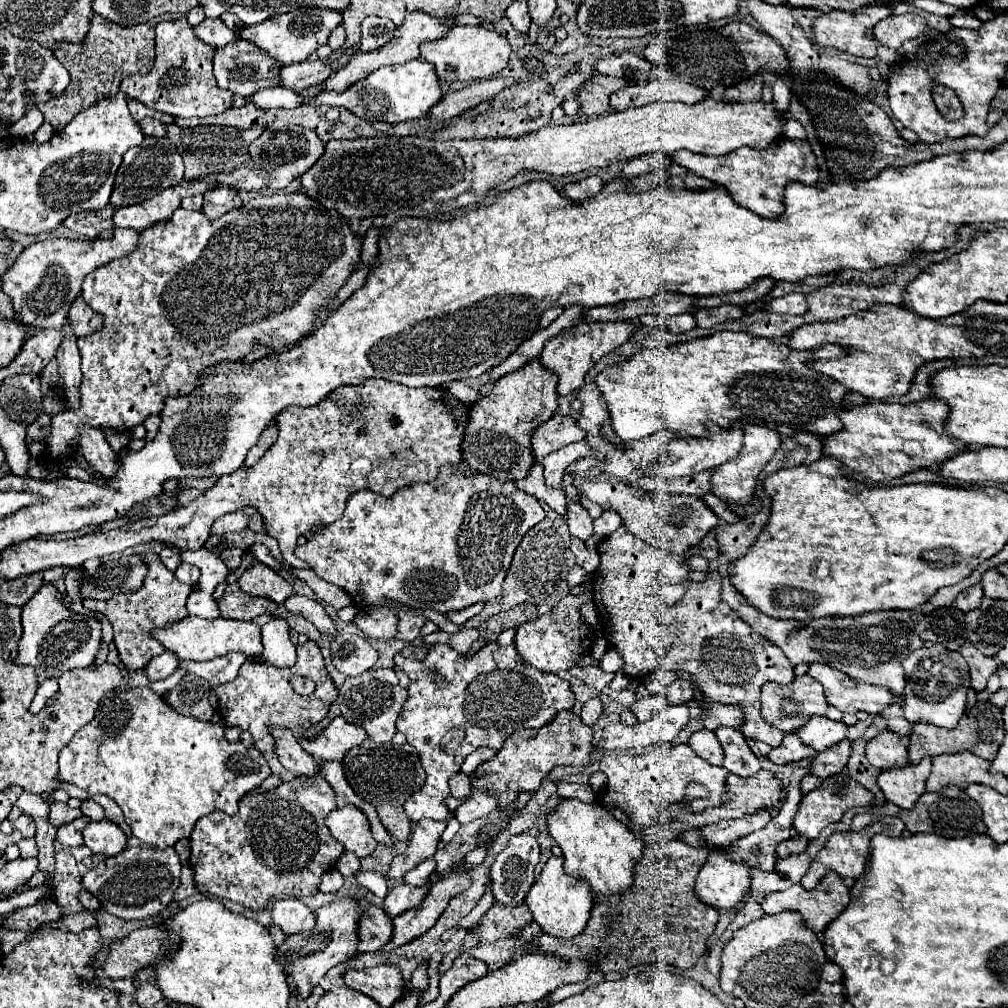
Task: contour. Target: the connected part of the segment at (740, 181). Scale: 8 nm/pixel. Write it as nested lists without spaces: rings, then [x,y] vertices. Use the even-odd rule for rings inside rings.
[[[783,137],[773,141],[769,149],[759,151],[751,147],[741,147],[727,153],[725,157],[705,157],[701,153],[689,153],[681,149],[673,153],[671,159],[697,175],[711,179],[713,183],[725,185],[739,205],[755,211],[761,217],[777,217],[783,213],[783,189],[789,181],[803,181],[807,185],[817,183],[817,157],[811,145],[801,139]]]

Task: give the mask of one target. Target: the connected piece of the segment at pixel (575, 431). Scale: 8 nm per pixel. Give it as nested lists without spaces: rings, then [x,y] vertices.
[[[553,415],[549,421],[545,421],[543,425],[539,425],[537,429],[533,429],[533,437],[531,437],[531,449],[535,459],[541,463],[549,453],[583,441],[585,433],[583,429],[577,427],[575,419],[571,415]]]

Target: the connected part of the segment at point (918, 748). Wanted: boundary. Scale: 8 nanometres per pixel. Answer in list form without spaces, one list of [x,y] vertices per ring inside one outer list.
[[[977,701],[971,709],[965,713],[967,717],[961,717],[957,727],[953,729],[941,729],[937,725],[929,723],[915,723],[913,731],[909,735],[909,763],[919,763],[927,755],[941,755],[941,753],[957,753],[957,751],[971,751],[983,759],[993,759],[997,755],[997,749],[1003,741],[1003,709],[997,709],[991,701]]]

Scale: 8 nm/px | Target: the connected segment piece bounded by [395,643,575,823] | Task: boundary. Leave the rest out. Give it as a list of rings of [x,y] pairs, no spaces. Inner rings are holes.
[[[489,643],[479,653],[475,653],[471,659],[463,657],[461,653],[457,653],[449,645],[431,645],[429,653],[423,661],[407,659],[401,653],[397,653],[395,665],[399,669],[403,669],[409,677],[409,687],[407,687],[409,697],[403,703],[403,711],[399,713],[397,731],[403,733],[407,737],[407,743],[415,747],[419,761],[427,773],[427,781],[421,787],[421,791],[413,793],[403,805],[407,817],[415,823],[421,819],[441,821],[447,817],[449,807],[443,801],[449,797],[449,779],[461,769],[461,763],[465,761],[465,757],[469,753],[473,753],[477,747],[499,749],[503,745],[503,741],[509,735],[513,735],[515,731],[521,731],[527,727],[543,727],[549,721],[553,721],[553,717],[559,711],[571,711],[571,707],[575,703],[575,695],[571,691],[571,685],[565,679],[527,665],[521,659],[521,655],[517,653],[515,645],[499,647],[497,643]],[[427,669],[439,671],[449,683],[445,687],[435,685],[431,681],[431,677],[427,675]]]

